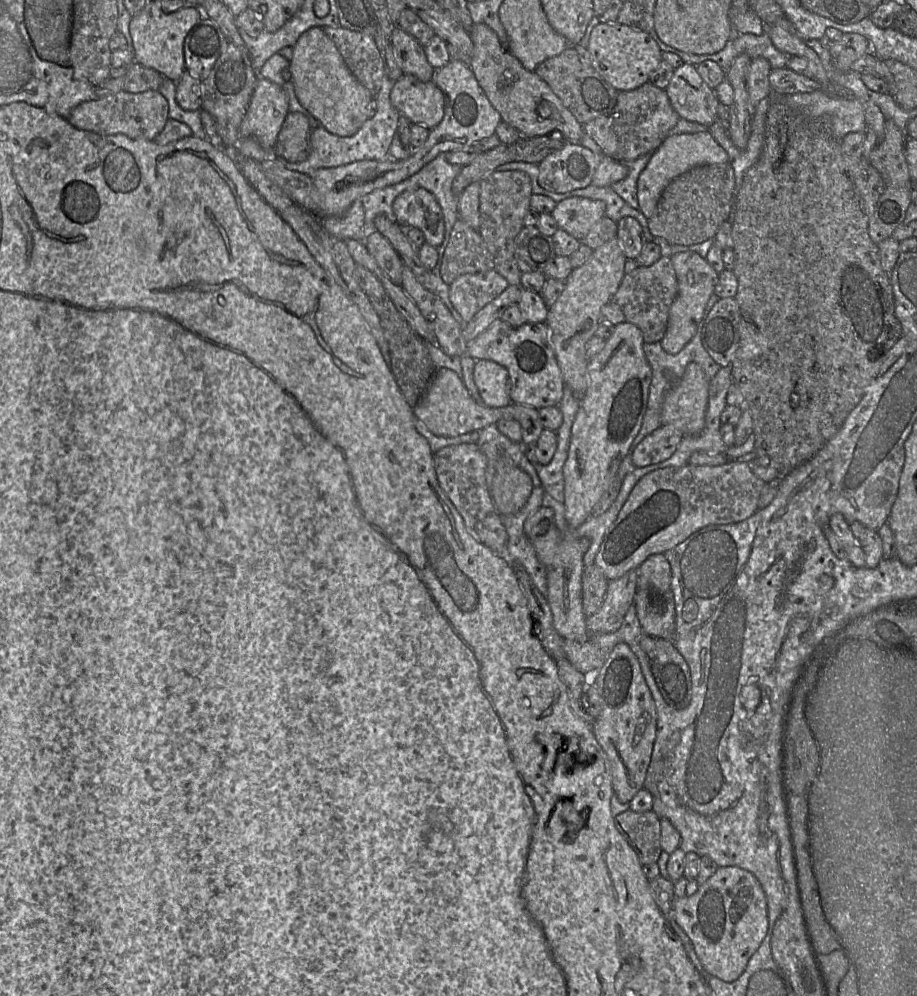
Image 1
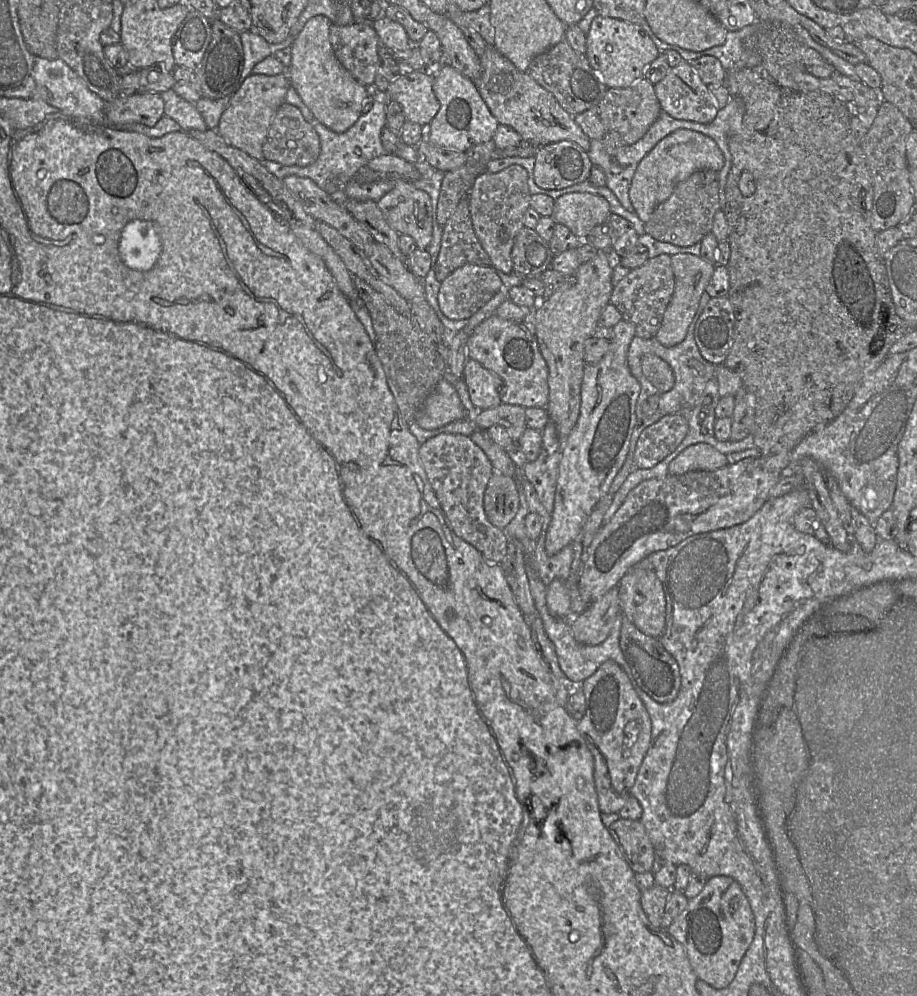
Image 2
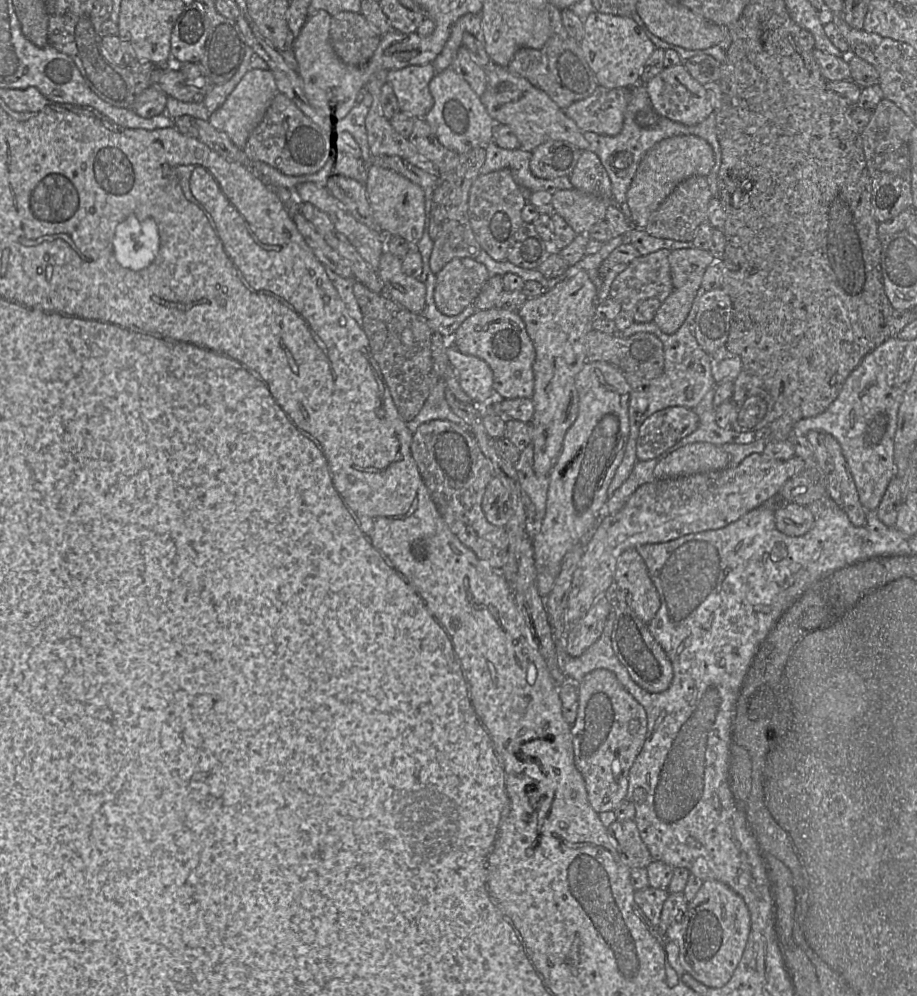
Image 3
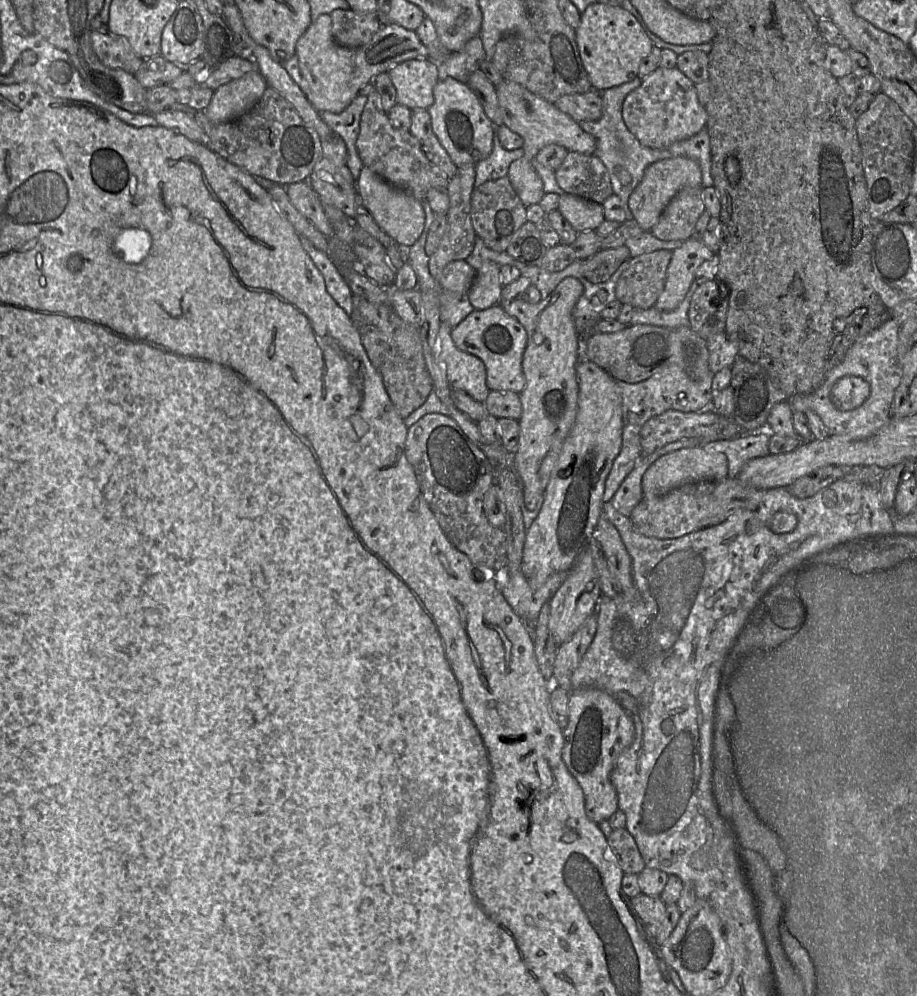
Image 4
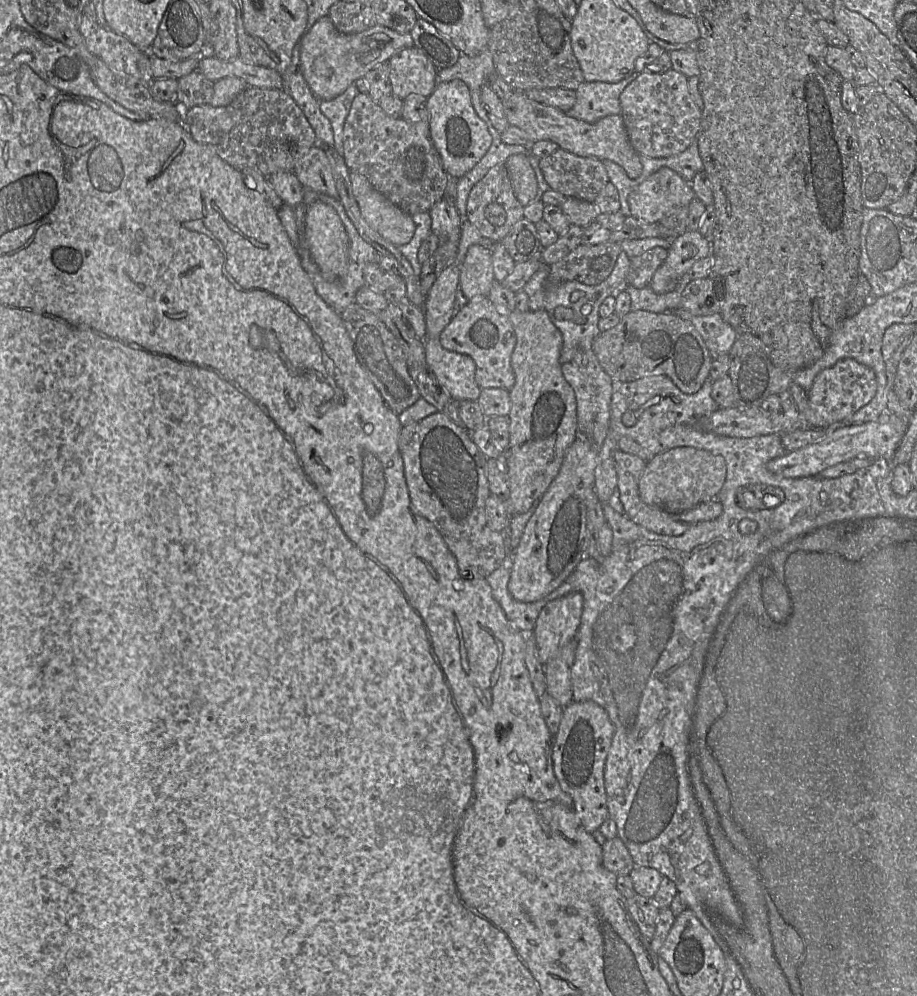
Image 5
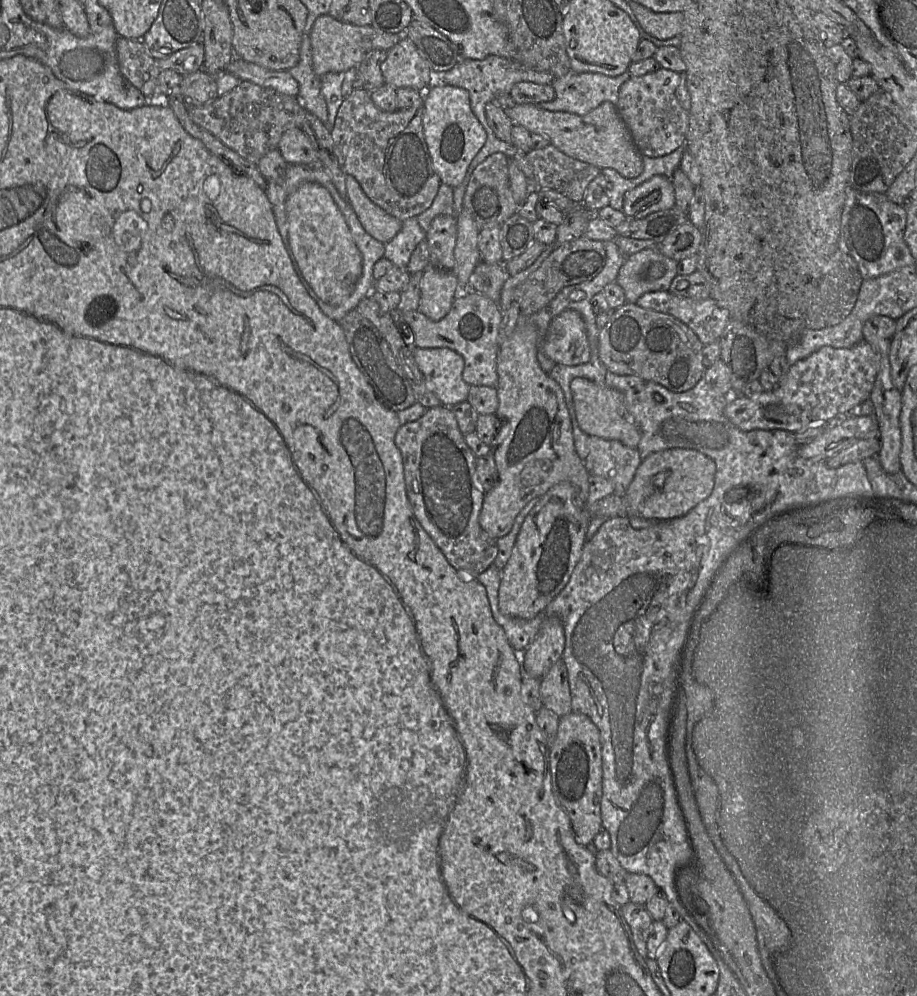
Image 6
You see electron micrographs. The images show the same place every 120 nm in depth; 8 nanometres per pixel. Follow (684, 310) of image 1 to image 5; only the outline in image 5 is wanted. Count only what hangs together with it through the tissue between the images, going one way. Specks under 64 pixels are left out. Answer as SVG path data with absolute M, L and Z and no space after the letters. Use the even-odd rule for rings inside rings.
M687 230L672 241L667 258L654 273L650 283L651 289L656 294L675 290L693 264L710 255L711 243L699 231Z

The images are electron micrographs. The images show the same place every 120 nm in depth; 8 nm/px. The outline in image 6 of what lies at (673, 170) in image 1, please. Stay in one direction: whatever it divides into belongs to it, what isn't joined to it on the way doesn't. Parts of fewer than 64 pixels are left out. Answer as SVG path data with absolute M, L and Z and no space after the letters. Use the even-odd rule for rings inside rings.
M660 175L627 191L622 212L628 219L642 219L654 212L670 209L675 204L671 179Z

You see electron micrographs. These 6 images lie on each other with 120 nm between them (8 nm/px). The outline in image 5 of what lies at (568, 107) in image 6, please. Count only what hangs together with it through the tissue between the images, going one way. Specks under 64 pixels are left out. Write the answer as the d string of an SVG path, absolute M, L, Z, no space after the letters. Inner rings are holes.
M634 71L630 76L616 83L584 81L576 90L576 101L567 116L594 123L609 115L620 115L620 95L640 73Z

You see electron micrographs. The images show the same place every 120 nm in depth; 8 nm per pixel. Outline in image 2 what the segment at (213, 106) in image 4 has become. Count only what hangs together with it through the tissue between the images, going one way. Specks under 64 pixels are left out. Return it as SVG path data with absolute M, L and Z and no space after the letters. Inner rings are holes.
M287 72L276 76L250 74L231 96L228 106L219 120L217 132L232 146L260 162L266 161L263 157L262 147L270 123L278 108L285 102L290 85Z

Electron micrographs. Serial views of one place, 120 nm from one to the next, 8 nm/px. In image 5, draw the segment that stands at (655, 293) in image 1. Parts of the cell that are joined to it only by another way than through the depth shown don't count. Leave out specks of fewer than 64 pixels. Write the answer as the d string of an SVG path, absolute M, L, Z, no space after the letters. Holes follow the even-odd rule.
M655 247L630 258L630 266L626 275L627 285L637 289L649 287L656 270L665 261L668 250Z

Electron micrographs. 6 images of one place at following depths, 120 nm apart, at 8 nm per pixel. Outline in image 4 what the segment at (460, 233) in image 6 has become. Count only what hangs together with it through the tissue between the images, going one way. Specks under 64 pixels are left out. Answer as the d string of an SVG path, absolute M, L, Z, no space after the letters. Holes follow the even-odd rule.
M484 261L476 270L474 282L467 292L468 300L475 310L484 310L500 303L503 285L499 268L492 261Z

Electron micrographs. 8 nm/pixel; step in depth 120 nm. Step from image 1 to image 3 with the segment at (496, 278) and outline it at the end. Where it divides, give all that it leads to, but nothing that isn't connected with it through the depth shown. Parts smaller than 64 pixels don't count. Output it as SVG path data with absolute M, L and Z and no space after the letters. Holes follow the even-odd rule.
M454 258L436 274L434 301L446 316L456 316L473 304L490 278L487 268L470 258Z

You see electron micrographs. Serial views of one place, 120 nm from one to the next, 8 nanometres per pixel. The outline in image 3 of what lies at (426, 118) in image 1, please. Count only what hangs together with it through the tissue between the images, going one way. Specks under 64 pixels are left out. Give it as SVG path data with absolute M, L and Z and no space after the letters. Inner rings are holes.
M432 63L411 65L388 72L387 81L394 89L400 111L425 118L434 106L429 83L436 73Z

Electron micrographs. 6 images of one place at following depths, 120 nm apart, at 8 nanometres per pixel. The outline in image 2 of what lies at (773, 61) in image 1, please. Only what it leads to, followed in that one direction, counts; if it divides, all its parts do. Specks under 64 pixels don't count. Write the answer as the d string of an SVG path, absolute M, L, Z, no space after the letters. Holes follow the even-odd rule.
M644 19L642 23L644 24L641 25L642 28L647 32L660 51L674 50L678 52L686 62L691 62L702 56L714 56L721 62L727 72L754 68L759 66L762 62L762 57L757 51L757 22L737 31L729 31L723 45L712 47L701 52L693 52L676 45L665 43L653 33L646 19Z

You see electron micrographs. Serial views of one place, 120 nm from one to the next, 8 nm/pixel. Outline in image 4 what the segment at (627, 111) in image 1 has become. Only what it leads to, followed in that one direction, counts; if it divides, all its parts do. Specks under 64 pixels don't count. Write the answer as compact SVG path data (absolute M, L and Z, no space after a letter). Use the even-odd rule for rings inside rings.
M595 89L586 93L563 95L553 104L577 123L595 121L602 115L602 99Z

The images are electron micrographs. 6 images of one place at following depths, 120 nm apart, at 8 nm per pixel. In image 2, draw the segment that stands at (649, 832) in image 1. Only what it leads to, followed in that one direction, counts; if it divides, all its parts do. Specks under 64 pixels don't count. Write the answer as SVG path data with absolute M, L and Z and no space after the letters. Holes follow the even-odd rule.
M620 817L608 828L624 859L635 873L652 871L658 859L640 820Z

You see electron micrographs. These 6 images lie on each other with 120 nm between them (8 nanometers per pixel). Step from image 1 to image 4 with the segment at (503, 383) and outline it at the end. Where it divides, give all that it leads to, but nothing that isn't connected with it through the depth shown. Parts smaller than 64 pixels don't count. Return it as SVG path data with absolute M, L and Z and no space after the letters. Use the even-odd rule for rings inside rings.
M440 324L438 352L444 363L446 378L451 389L461 390L484 403L490 392L486 385L485 365L478 357L460 351L453 343L451 327Z

